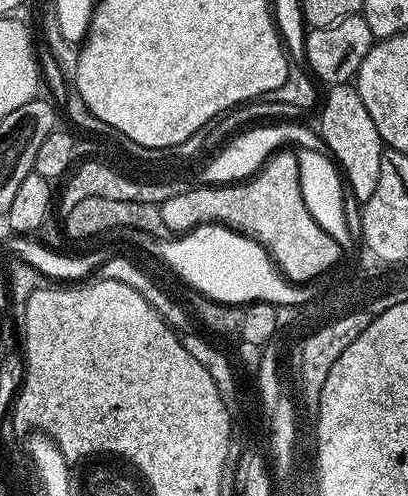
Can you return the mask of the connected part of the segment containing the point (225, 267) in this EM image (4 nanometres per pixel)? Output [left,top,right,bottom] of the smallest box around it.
[159,227,305,306]

